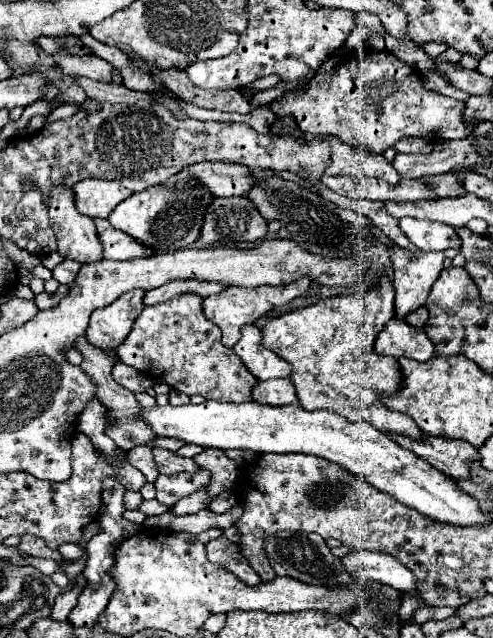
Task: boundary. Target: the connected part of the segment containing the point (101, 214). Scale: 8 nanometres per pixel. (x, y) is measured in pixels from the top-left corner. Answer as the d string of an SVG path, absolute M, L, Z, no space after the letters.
M102 178L80 180L72 186L72 190L76 194L78 212L90 218L108 218L108 214L132 194L118 182Z

